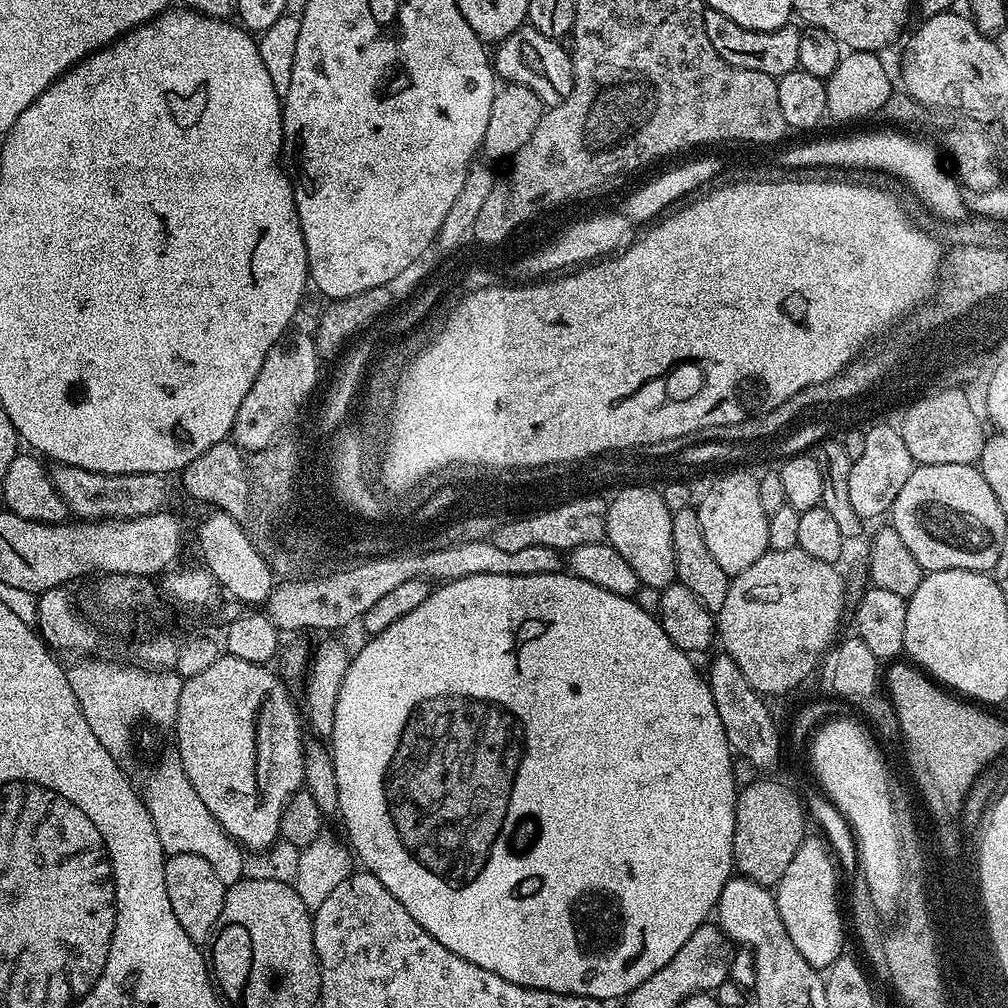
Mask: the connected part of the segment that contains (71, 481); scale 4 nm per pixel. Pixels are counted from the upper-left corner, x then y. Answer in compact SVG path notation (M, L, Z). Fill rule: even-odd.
M56 464L50 475L58 494L66 502L69 513L85 520L133 520L161 511L172 492L172 484L162 472L138 474L98 474L78 466Z

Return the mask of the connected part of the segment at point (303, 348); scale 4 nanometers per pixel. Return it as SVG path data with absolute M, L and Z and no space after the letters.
M311 335L291 336L281 339L266 354L262 370L254 386L250 386L250 394L246 394L246 398L242 398L242 406L238 406L230 433L237 448L262 451L271 447L276 440L281 439L283 432L280 431L299 414L300 407L316 388L322 364L321 357L316 354L316 341Z

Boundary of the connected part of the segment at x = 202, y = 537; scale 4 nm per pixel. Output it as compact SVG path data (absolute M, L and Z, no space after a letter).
M219 510L211 511L210 514L198 530L198 542L205 567L215 578L217 585L231 595L231 599L242 604L250 602L252 604L249 605L252 606L265 603L276 584L272 567L257 552L245 530L234 518Z

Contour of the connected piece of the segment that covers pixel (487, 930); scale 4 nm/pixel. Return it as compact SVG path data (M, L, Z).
M561 570L561 571L559 571L559 572L555 572L555 573L554 573L554 574L530 574L530 575L529 575L529 576L511 576L511 575L510 575L510 574L474 574L474 575L473 575L473 576L467 576L467 577L466 577L466 578L458 578L458 579L457 579L457 580L450 580L450 581L447 581L447 582L444 582L444 583L441 583L441 584L440 584L440 585L439 585L439 587L437 587L437 588L436 588L436 589L435 589L435 590L433 590L433 591L432 591L432 593L431 593L431 594L430 594L430 598L426 598L426 602L422 602L422 606L418 606L418 607L417 607L417 608L416 608L416 609L415 609L415 610L410 610L410 614L406 614L406 618L398 618L398 622L394 622L394 623L393 623L393 624L391 624L391 625L390 625L390 626L386 626L386 630L382 630L382 631L381 631L381 632L378 632L378 633L375 633L375 635L373 635L373 636L372 636L372 637L371 637L371 638L368 638L368 641L366 641L366 642L365 642L365 644L364 644L364 645L362 645L362 646L361 646L361 648L360 648L360 653L358 653L358 654L357 654L357 656L356 656L356 653L355 653L355 655L353 655L353 656L352 656L352 657L351 657L351 659L349 659L349 661L348 661L348 669L347 669L347 670L346 670L346 674L345 674L345 677L344 677L344 678L342 678L342 684L341 684L341 690L339 690L339 692L338 692L338 700L337 700L337 706L336 706L336 709L335 709L335 710L334 710L334 726L333 726L333 734L332 734L332 737L331 737L331 739L330 739L330 753L331 753L331 758L332 758L332 762L333 762L333 768L334 768L334 770L335 770L335 771L336 771L336 774L337 774L337 788L338 788L338 796L337 796L337 802L338 802L338 804L339 804L339 811L338 811L338 816L339 816L339 818L340 818L340 817L341 817L341 818L342 818L342 819L344 819L344 828L345 828L345 830L346 830L346 831L348 831L348 840L349 840L349 841L348 841L348 840L347 840L347 843L348 843L348 844L349 844L349 845L350 845L350 848L351 848L351 851L352 851L352 852L353 852L353 853L354 853L354 856L355 856L355 859L356 859L356 860L357 860L357 861L359 861L359 863L360 863L360 860L361 860L361 862L362 862L362 863L364 863L364 864L361 864L361 865L363 865L363 867L364 867L364 868L365 868L365 869L367 869L367 871L370 871L370 872L372 872L372 873L373 873L373 874L374 874L374 878L378 878L378 882L382 882L382 886L386 886L386 890L390 890L390 894L394 894L394 898L398 898L398 902L402 902L402 906L406 906L406 910L407 910L407 911L408 911L408 913L409 913L409 914L410 914L410 918L414 918L414 922L418 922L418 926L422 926L422 927L423 927L423 928L424 928L424 929L426 929L426 931L428 931L428 932L429 932L429 934L431 934L431 936L433 936L433 938L434 938L434 939L436 939L436 940L437 940L437 941L438 941L438 942L442 942L442 946L446 946L446 950L454 950L454 954L458 954L458 958L466 958L466 962L474 962L474 966L482 966L482 970L490 970L490 971L491 971L491 972L493 972L493 973L494 973L494 974L498 974L498 978L506 978L506 982L514 982L514 983L515 983L515 984L517 984L517 985L518 985L518 986L526 986L526 987L527 987L527 988L541 988L541 989L542 989L542 990L546 990L546 991L547 991L547 992L561 992L561 993L562 993L562 994L566 994L566 995L567 995L567 996L589 996L589 997L590 997L590 998L594 998L594 999L595 999L595 1000L603 1000L603 1001L605 1001L605 1002L611 1002L611 1000L616 1000L616 999L618 999L618 1000L617 1000L617 1001L619 1001L619 1000L620 1000L620 999L621 999L621 998L626 998L626 997L627 997L627 996L628 996L628 995L630 995L630 993L631 993L631 992L632 992L632 990L633 990L633 989L634 989L634 988L637 988L637 987L638 987L638 986L642 986L642 982L646 982L646 978L650 978L650 974L654 974L654 973L655 973L655 972L657 972L657 971L658 971L658 970L662 970L662 966L666 966L666 962L670 962L670 958L674 958L674 954L678 954L678 950L682 950L682 946L683 946L683 945L684 945L684 943L685 943L685 942L686 942L686 938L690 938L690 934L694 934L694 930L698 930L698 929L699 929L699 928L701 928L701 927L702 927L702 926L703 926L703 925L704 925L704 923L705 923L705 922L706 922L706 921L707 921L707 920L708 920L708 919L709 919L709 917L711 917L711 916L712 916L712 915L713 915L713 912L714 912L714 909L715 909L715 907L716 907L716 905L717 905L717 904L719 904L719 903L720 903L720 895L721 895L721 894L722 894L722 890L723 890L723 889L724 889L724 887L725 887L725 886L726 886L726 885L728 885L728 881L729 881L729 880L731 880L731 879L733 879L733 876L734 876L734 865L733 865L733 862L732 862L732 815L733 815L733 812L734 812L734 808L733 808L733 805L732 805L732 804L731 804L731 803L730 803L730 801L731 801L731 800L732 800L732 799L733 799L733 796L734 796L734 787L733 787L733 788L732 788L732 760L733 760L733 761L734 761L734 753L733 753L733 751L732 751L732 749L731 749L731 748L729 748L729 746L728 746L728 739L727 739L727 738L726 738L726 730L722 730L722 718L718 718L718 706L714 706L714 698L713 698L713 697L712 697L712 695L711 695L711 694L710 694L710 686L709 686L709 685L708 685L708 681L707 681L707 679L705 679L705 677L704 677L704 676L703 676L703 675L702 675L702 672L701 672L701 669L700 669L700 672L699 672L699 670L698 670L698 669L696 669L696 668L695 668L695 666L694 666L694 665L692 665L692 660L693 660L693 657L692 657L692 656L691 656L691 655L689 655L689 653L687 653L687 652L683 652L683 651L682 651L682 650L678 650L678 646L674 646L674 642L670 642L670 638L666 638L666 630L662 630L662 626L661 626L661 625L660 625L660 622L659 622L659 619L657 619L657 617L656 617L656 616L655 616L655 615L653 615L653 613L652 613L652 616L651 616L651 614L650 614L650 613L648 613L648 612L647 612L647 610L646 610L646 609L644 609L644 608L643 608L643 606L642 606L642 605L640 605L640 604L635 604L635 603L636 603L636 602L637 602L637 601L636 601L636 600L635 600L635 599L632 599L632 598L629 598L629 597L627 597L627 596L619 596L619 595L618 595L618 594L610 594L610 590L602 590L602 586L594 586L594 582L586 582L586 581L585 581L585 580L583 580L583 579L582 579L582 578L578 578L578 577L577 577L577 576L573 576L573 575L571 575L571 574L569 574L569 573L568 573L568 572L567 572L567 571L564 571L564 570Z

